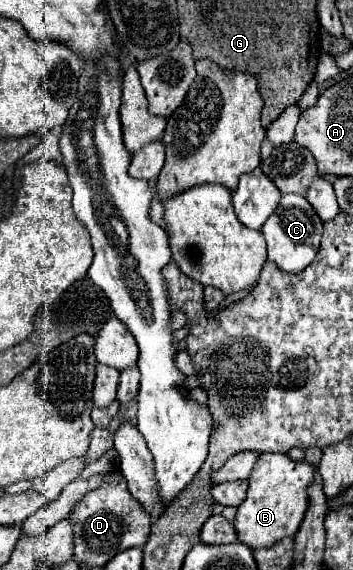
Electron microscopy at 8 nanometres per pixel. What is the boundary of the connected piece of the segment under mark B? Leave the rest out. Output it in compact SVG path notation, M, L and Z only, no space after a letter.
M261 454L249 476L247 498L239 504L233 522L239 540L251 548L265 548L285 536L295 536L309 506L307 488L313 482L313 472L311 464L295 462L287 454Z

